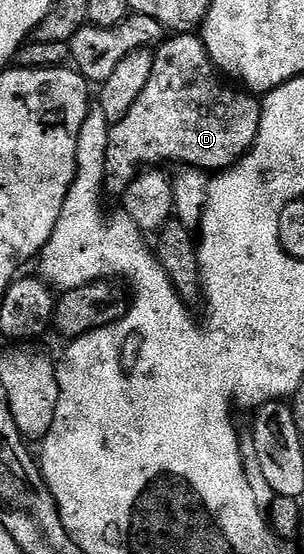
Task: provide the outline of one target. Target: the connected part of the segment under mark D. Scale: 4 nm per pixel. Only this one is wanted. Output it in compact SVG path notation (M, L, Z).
M173 34L155 48L154 54L154 73L150 73L142 97L134 101L134 109L126 117L110 126L104 174L109 196L123 196L138 169L149 165L172 163L219 173L247 155L258 137L261 100L221 78L199 34Z

